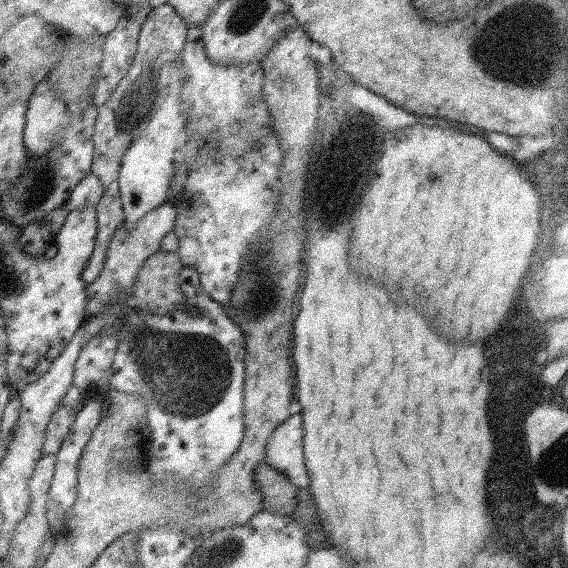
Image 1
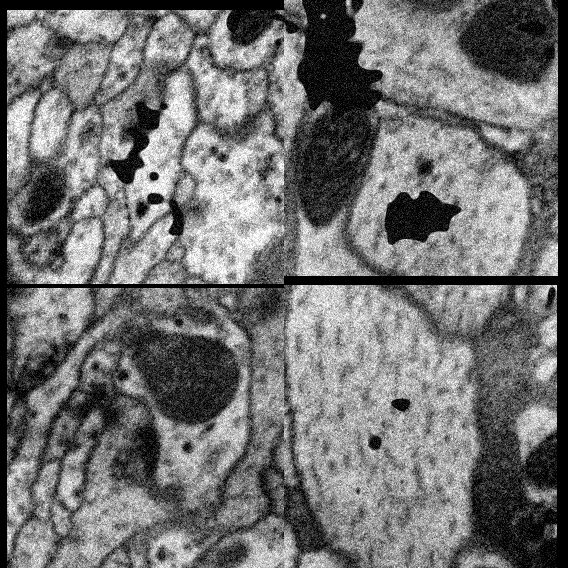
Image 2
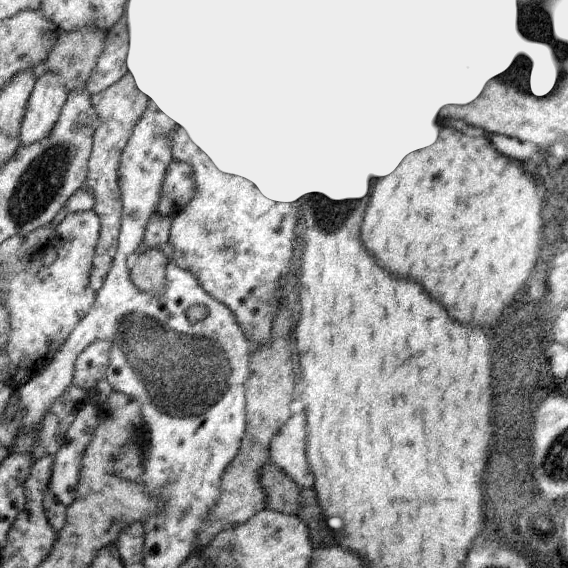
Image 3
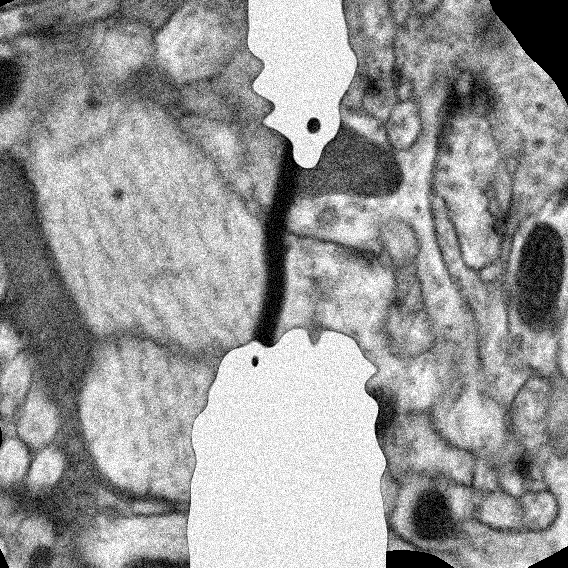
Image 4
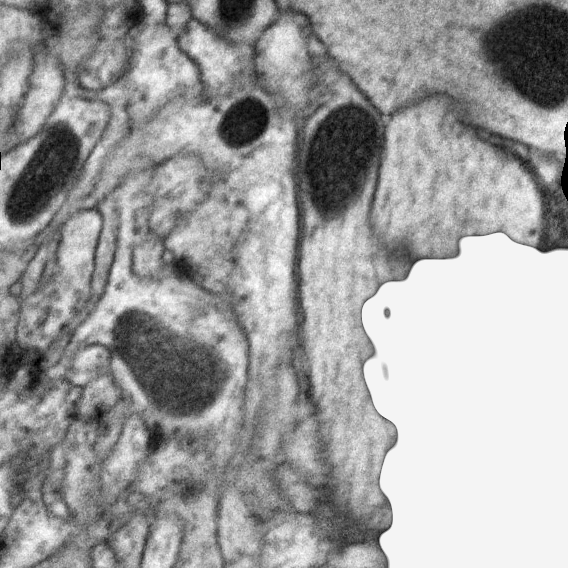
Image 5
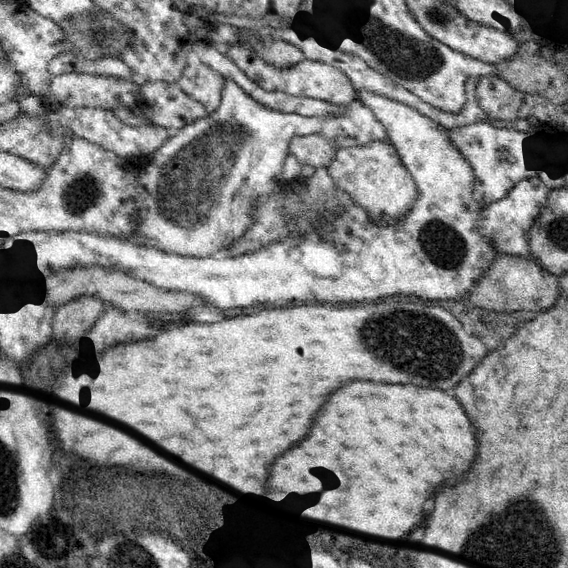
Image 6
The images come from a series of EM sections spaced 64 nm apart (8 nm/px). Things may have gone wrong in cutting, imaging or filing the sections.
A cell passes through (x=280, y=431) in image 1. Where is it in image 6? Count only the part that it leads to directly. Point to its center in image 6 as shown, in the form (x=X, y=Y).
(x=112, y=327)

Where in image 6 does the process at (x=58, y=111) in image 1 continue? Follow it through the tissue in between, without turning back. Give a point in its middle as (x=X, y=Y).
(x=445, y=24)

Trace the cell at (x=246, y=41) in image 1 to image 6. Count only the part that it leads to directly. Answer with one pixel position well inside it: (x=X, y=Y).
(x=565, y=235)

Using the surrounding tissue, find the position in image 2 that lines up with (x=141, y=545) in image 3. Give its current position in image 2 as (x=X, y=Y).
(x=147, y=549)

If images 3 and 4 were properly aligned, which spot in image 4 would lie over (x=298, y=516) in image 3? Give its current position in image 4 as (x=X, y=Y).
(x=186, y=81)

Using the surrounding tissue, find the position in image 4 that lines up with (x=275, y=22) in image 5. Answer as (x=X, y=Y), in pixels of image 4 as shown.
(x=390, y=516)

